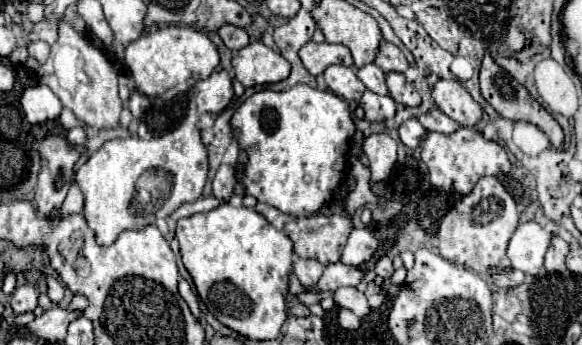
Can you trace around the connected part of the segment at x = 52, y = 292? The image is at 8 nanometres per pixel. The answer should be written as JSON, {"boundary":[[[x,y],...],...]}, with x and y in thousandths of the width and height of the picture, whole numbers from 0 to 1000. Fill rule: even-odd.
{"boundary":[[[82,800],[82,858],[93,881],[100,881],[110,864],[110,829],[103,823],[103,812]]]}

